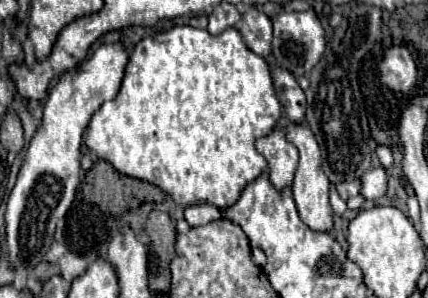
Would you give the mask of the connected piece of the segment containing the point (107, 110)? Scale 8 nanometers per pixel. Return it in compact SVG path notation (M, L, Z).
M179 25L179 27L173 27L165 33L157 33L153 37L147 37L135 45L135 49L129 57L129 65L125 69L125 77L123 77L123 85L119 89L119 95L113 101L103 103L101 109L91 117L91 123L83 135L83 143L87 145L87 149L91 149L97 155L97 159L105 159L107 163L111 163L115 167L115 171L119 171L127 177L135 177L135 179L157 185L159 189L169 193L173 197L173 201L181 207L207 201L219 209L227 209L239 199L245 185L251 183L255 177L259 177L267 169L265 157L255 149L255 139L261 135L267 135L275 127L279 117L281 117L281 105L279 105L279 99L277 99L275 89L273 89L269 65L263 57L251 53L251 49L245 45L245 41L237 29L231 27L231 29L225 29L221 35L211 35L207 29Z

